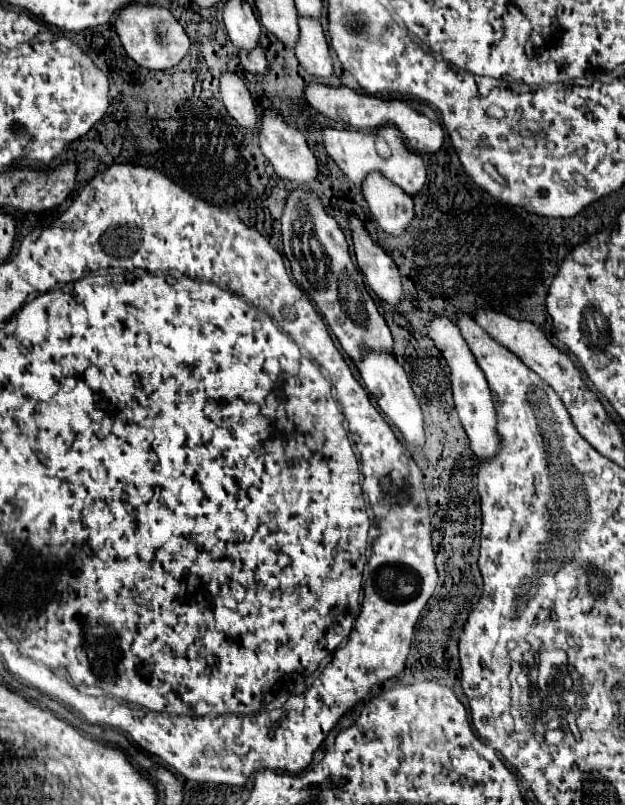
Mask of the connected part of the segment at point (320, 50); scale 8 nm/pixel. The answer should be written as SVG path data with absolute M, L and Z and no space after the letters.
M298 17L298 19L300 19L300 41L296 43L296 57L306 73L310 73L316 79L328 79L332 75L332 57L322 25L320 21L312 21L310 17Z

